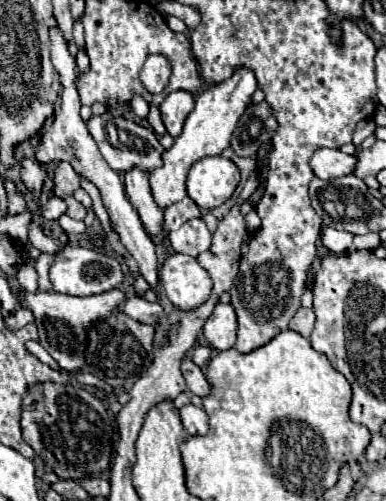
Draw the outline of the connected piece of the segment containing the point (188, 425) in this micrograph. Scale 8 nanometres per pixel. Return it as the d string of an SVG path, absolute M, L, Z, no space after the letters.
M186 404L184 408L180 408L180 418L184 430L190 436L204 436L208 432L208 416L202 408L196 408L194 404Z

